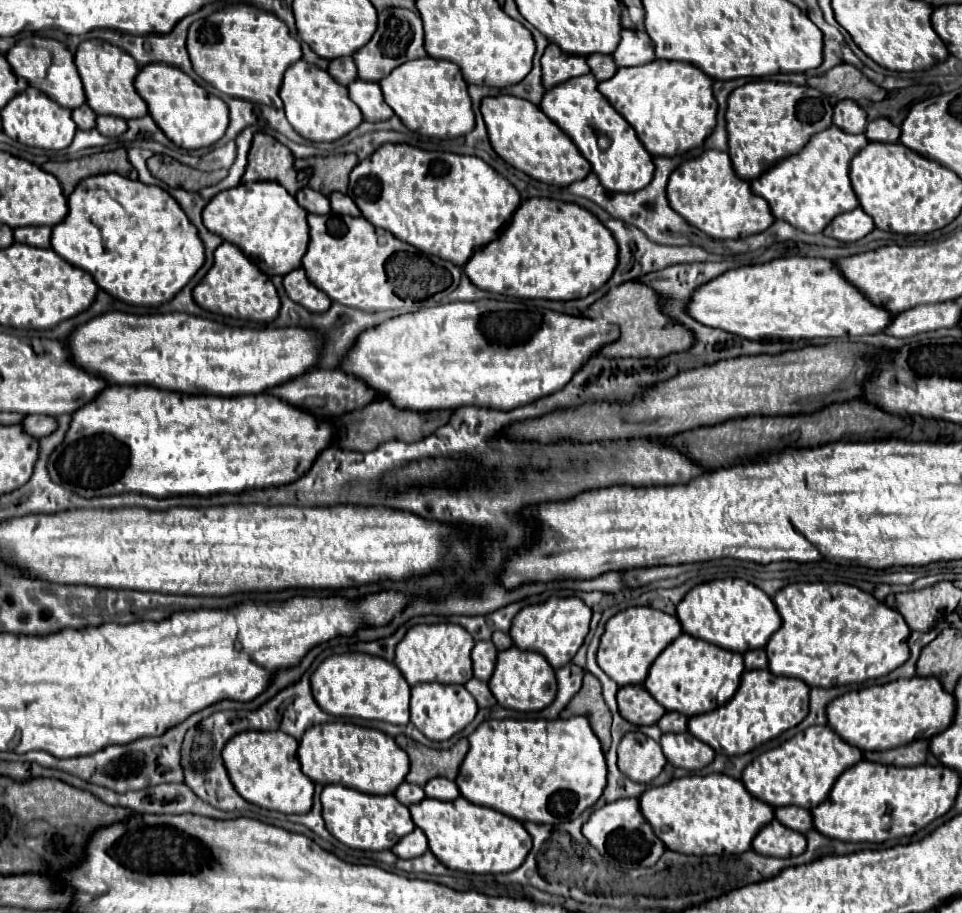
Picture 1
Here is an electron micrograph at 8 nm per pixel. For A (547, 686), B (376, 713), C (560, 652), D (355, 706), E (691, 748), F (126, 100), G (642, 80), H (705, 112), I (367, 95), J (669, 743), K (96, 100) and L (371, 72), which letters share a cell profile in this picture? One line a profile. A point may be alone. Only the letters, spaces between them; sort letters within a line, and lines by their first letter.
A
B D
C
E J
F K
G H
I
L

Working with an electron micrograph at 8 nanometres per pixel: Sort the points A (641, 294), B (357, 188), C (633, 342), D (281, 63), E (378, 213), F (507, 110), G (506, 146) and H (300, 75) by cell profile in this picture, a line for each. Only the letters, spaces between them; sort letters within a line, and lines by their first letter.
A C
B E
D
F G
H

